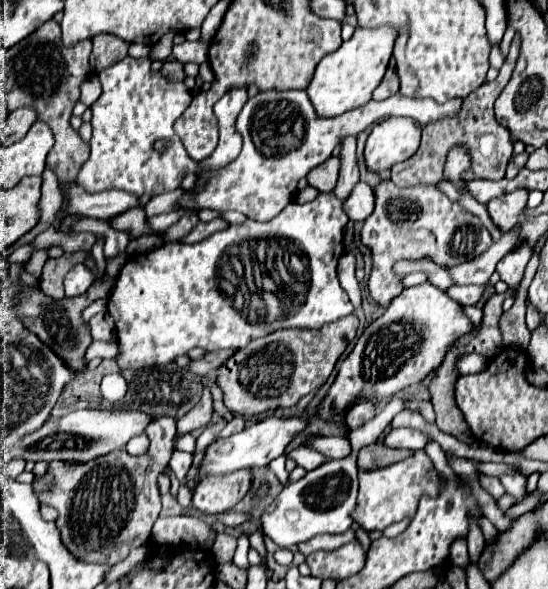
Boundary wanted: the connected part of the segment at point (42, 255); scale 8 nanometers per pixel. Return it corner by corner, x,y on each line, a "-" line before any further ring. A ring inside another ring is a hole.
36,250
36,252
32,252
32,256
30,256
28,264
24,266
24,270
30,272
30,274
34,274
36,278
40,278
46,260
48,260
48,252
46,250

